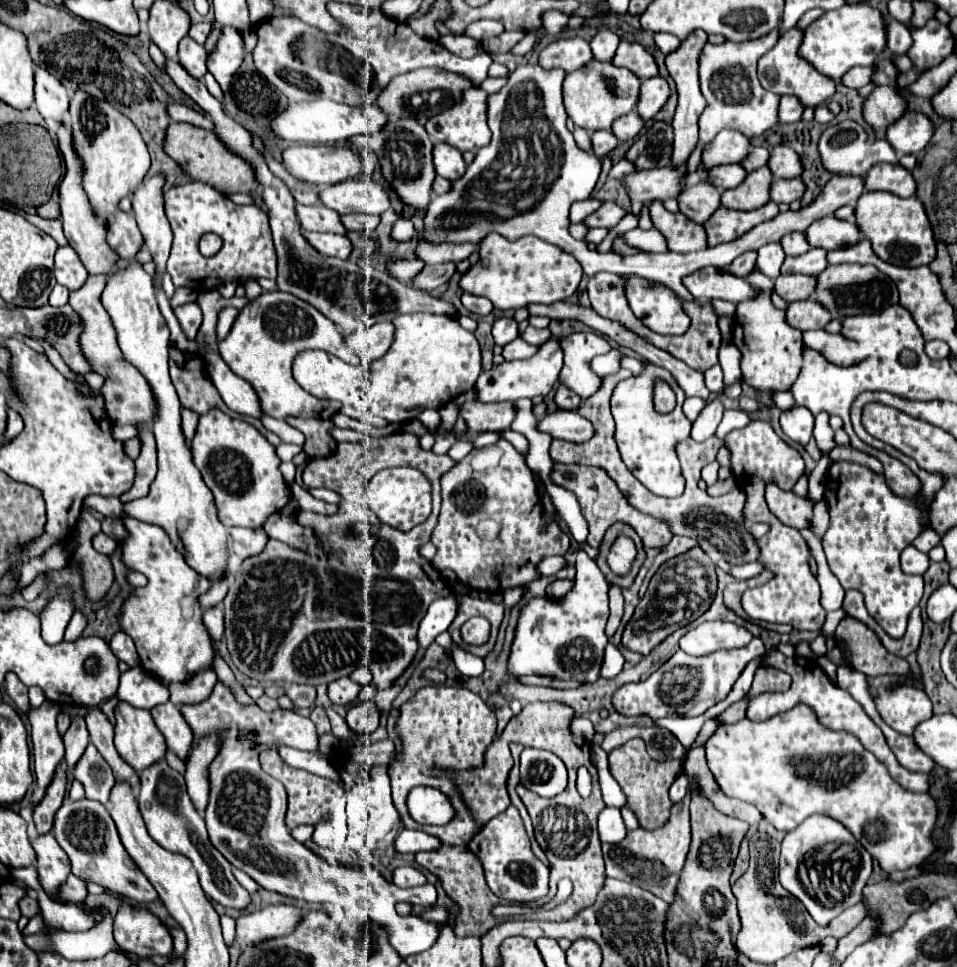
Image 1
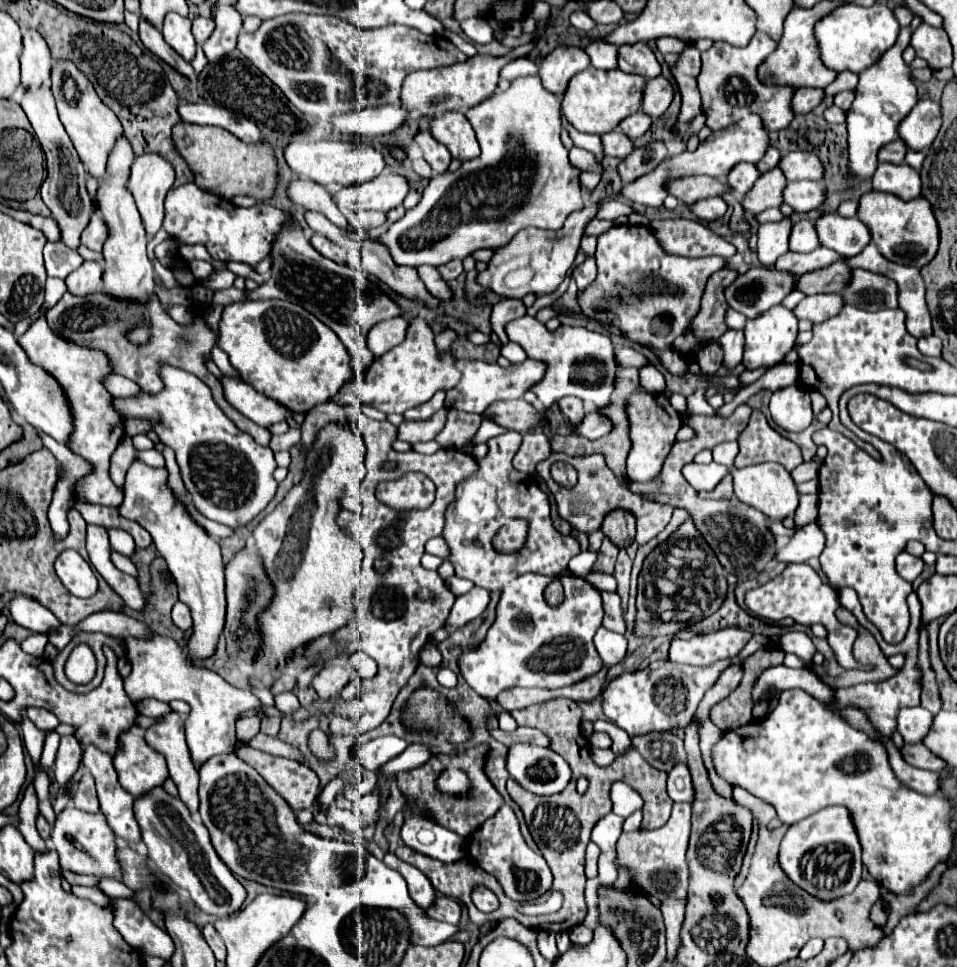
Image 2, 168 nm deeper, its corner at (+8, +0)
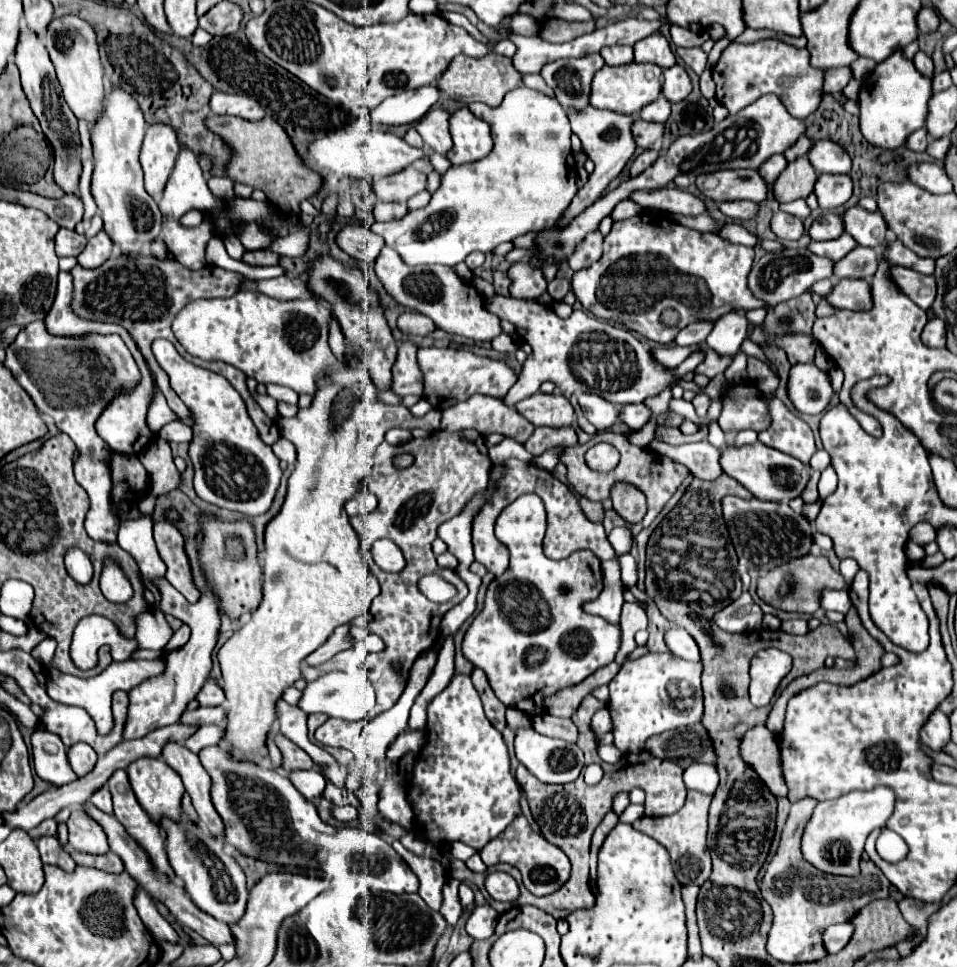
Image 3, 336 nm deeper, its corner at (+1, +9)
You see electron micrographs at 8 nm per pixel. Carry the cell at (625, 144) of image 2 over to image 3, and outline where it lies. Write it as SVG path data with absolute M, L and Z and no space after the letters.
M640 117L634 119L632 123L632 137L636 141L638 147L648 149L652 145L656 145L662 139L662 125L658 123L646 123Z

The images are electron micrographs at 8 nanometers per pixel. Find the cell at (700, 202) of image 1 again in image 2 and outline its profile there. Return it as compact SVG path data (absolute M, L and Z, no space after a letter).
M707 198L693 204L691 210L699 220L717 220L727 212L727 202L723 198Z

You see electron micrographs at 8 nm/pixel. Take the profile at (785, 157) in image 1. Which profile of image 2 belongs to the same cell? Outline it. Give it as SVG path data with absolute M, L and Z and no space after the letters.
M807 150L789 152L779 162L787 180L823 180L823 164L815 154L807 154Z

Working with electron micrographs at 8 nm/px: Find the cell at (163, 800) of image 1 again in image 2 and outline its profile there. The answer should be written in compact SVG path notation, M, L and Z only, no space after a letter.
M163 788L151 790L147 796L135 800L135 816L143 832L143 842L149 848L149 858L155 864L155 868L171 884L187 890L199 910L211 916L225 918L241 908L247 896L243 884L221 862L221 858L211 846L207 828L199 822L193 822L181 798L169 796Z

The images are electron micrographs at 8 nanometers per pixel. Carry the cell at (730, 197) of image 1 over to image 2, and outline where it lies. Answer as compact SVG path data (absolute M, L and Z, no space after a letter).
M779 168L765 172L751 192L743 198L743 208L751 214L761 214L767 208L779 208L783 204L783 186L787 184L787 178L781 174Z

